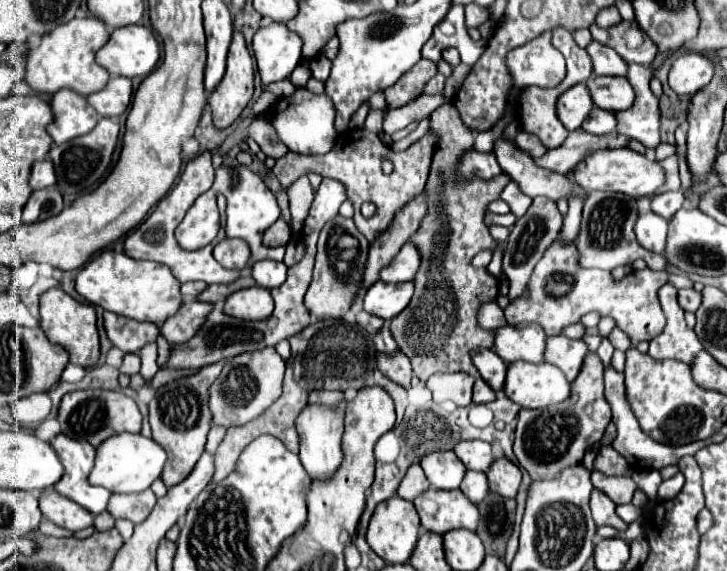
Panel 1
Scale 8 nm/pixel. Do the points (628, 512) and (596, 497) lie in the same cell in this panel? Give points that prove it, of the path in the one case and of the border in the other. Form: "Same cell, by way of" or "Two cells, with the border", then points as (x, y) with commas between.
Two cells, with the border (618, 506), (616, 508), (617, 515), (626, 524), (628, 524)

